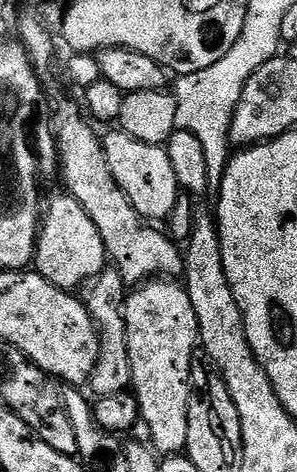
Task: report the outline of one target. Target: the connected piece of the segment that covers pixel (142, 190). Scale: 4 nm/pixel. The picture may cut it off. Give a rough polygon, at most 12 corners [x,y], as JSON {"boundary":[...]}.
{"boundary":[[115,131],[102,149],[116,183],[147,221],[180,196],[165,148]]}

